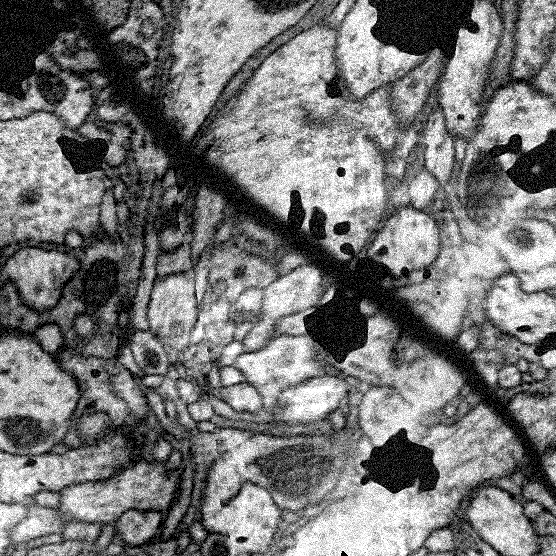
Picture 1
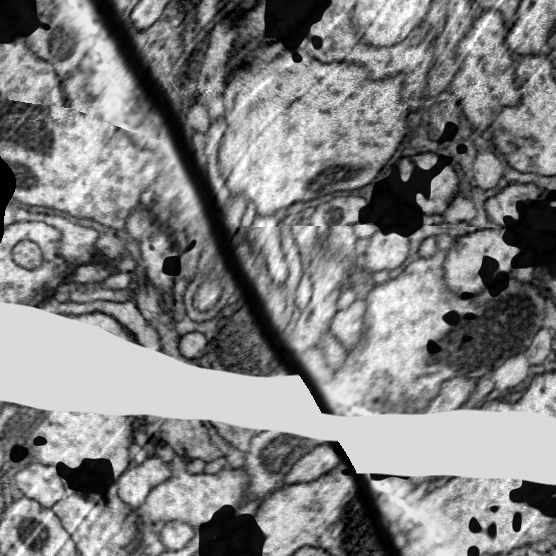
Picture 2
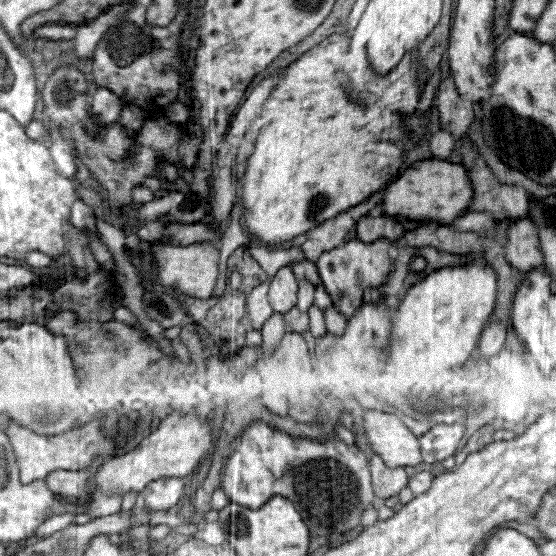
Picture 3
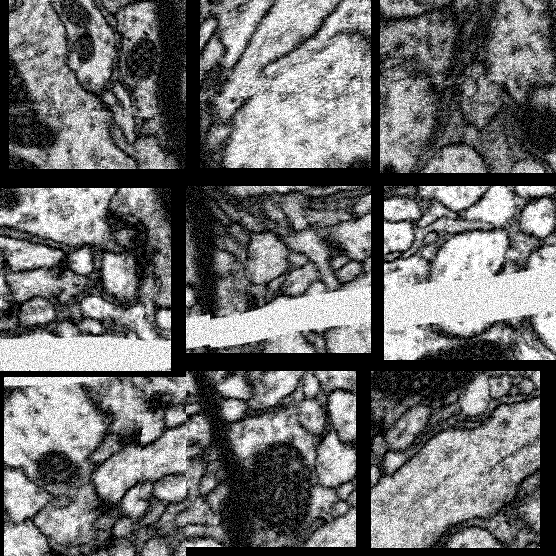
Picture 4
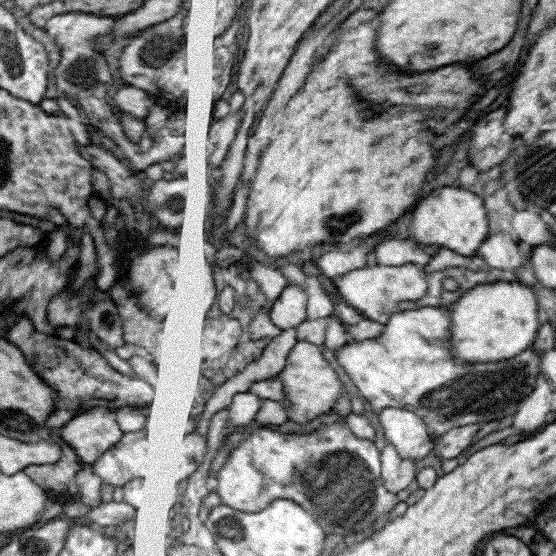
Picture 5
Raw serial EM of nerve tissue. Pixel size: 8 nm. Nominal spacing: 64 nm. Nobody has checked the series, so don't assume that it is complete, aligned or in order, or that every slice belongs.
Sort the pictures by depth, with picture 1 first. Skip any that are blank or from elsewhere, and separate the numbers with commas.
1, 3, 5, 4, 2

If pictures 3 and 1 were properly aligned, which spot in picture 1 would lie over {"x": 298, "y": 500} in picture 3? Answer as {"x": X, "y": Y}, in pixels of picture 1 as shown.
{"x": 272, "y": 484}

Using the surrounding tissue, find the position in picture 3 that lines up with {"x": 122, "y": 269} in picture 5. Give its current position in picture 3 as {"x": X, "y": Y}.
{"x": 158, "y": 263}

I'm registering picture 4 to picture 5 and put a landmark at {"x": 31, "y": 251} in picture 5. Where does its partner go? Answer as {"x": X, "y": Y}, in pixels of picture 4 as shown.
{"x": 55, "y": 265}

